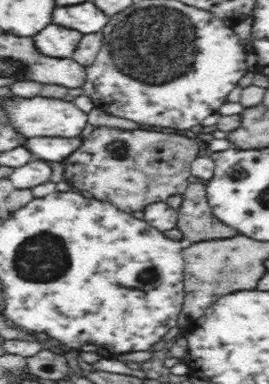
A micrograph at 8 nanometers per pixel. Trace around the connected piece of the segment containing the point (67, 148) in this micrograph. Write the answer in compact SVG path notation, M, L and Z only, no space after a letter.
M26 137L25 149L37 159L62 162L81 145L81 137L65 139L63 137Z

